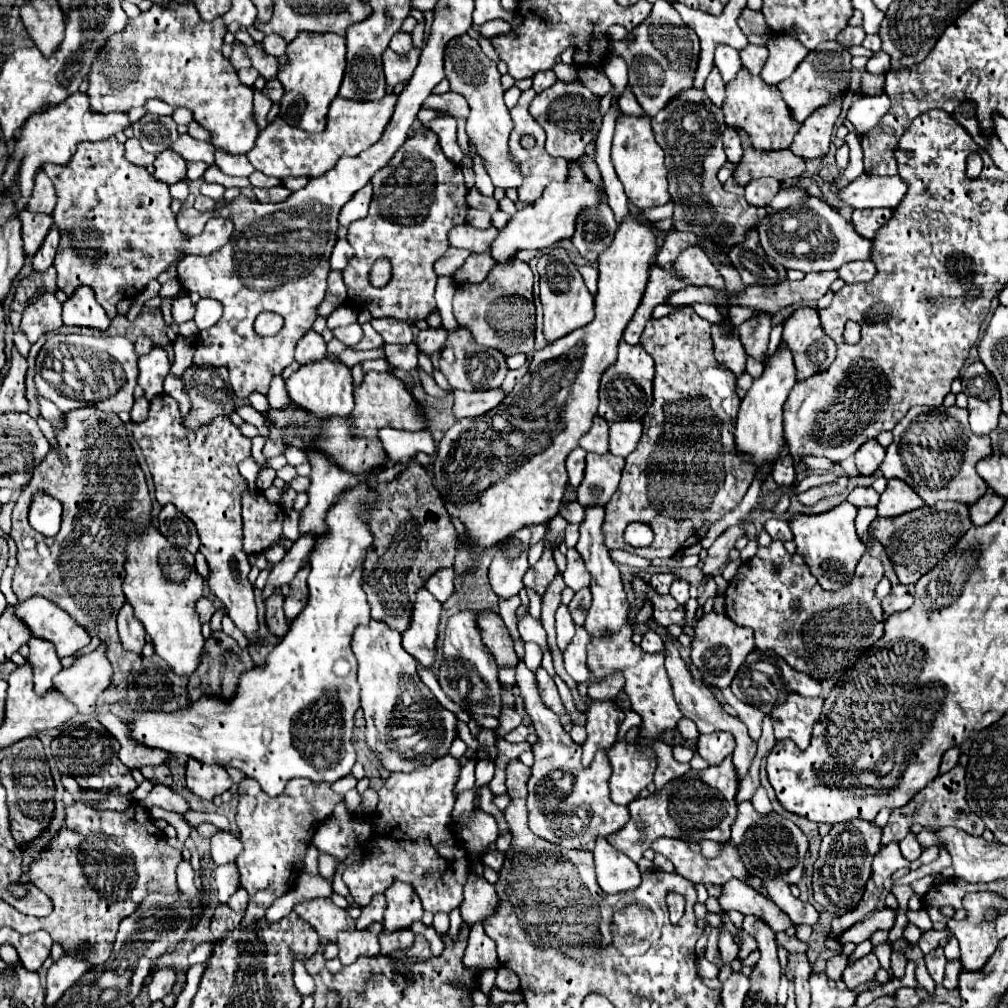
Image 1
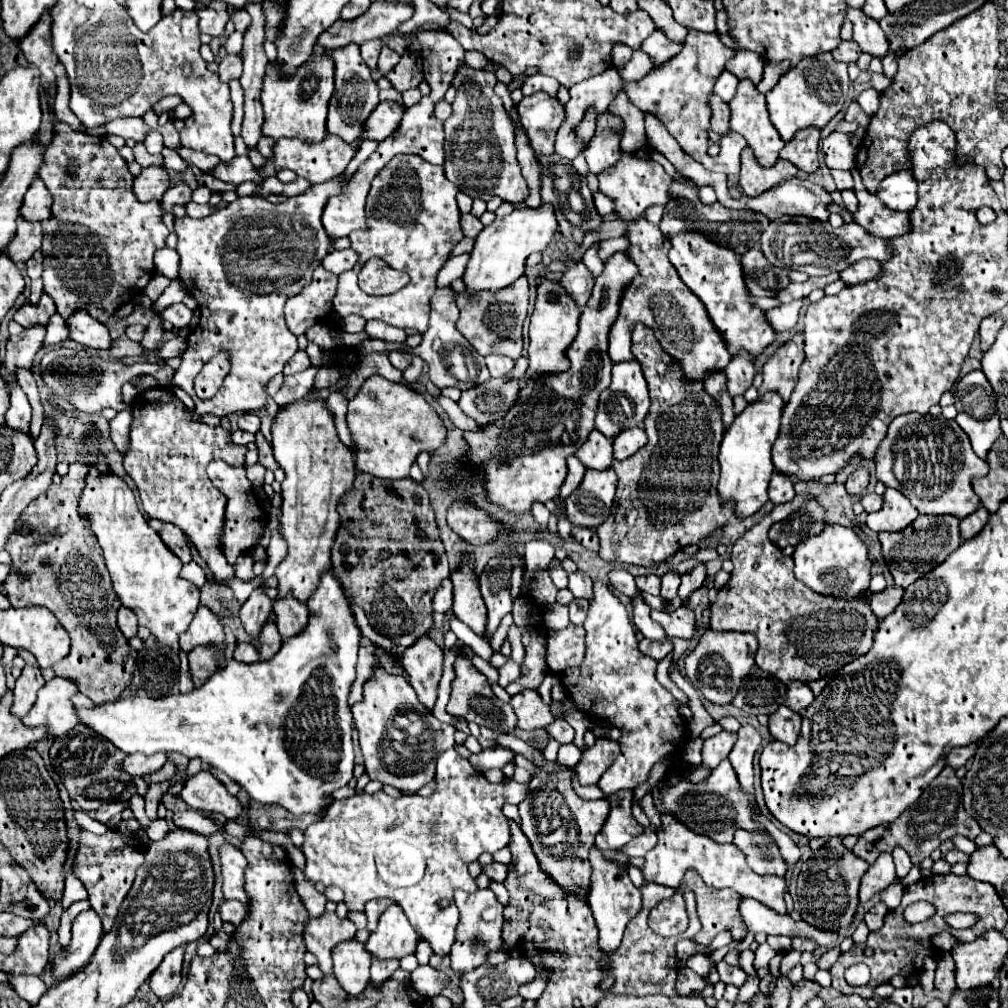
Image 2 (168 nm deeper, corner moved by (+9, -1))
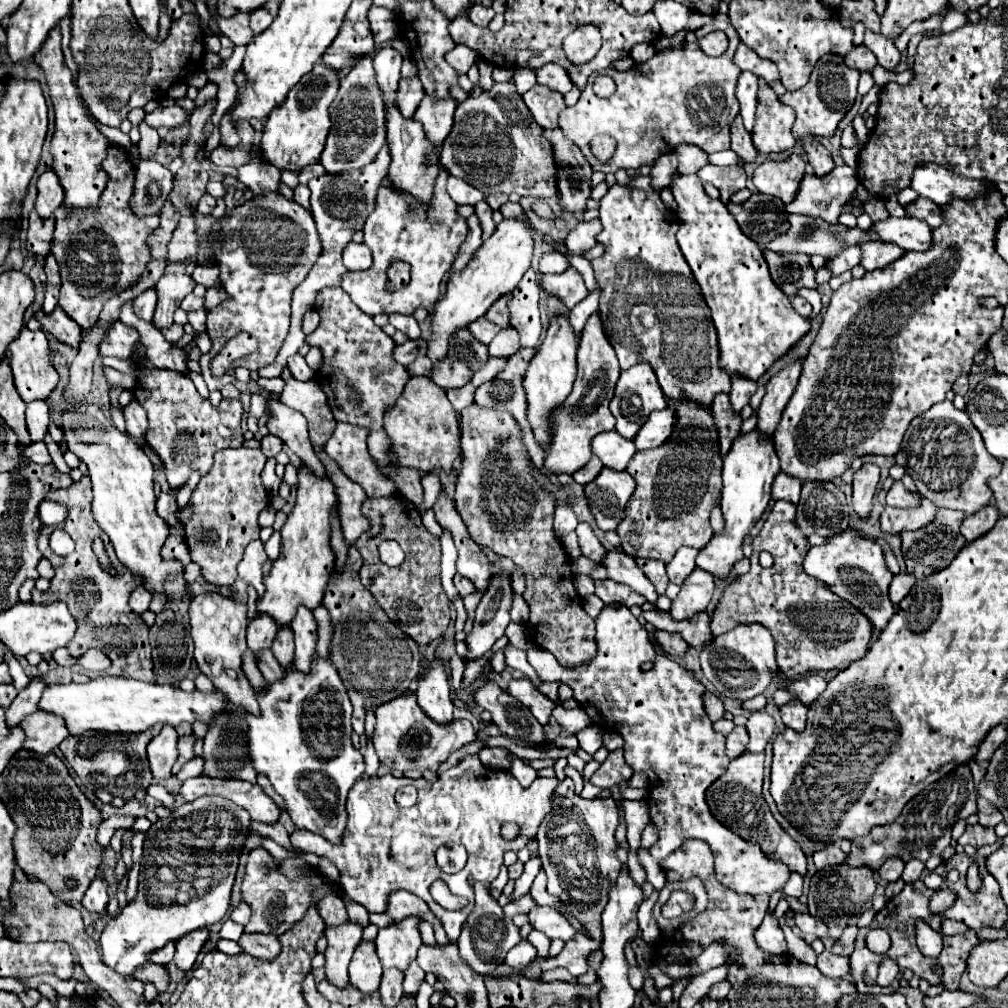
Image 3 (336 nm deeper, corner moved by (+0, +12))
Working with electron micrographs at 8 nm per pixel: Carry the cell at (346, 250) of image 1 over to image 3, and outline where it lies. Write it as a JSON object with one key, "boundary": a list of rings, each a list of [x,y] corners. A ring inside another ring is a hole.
{"boundary":[[[350,242],[350,244],[344,248],[344,264],[346,264],[346,268],[352,270],[352,272],[368,270],[368,268],[372,266],[372,254],[370,254],[370,250],[368,250],[364,244]]]}

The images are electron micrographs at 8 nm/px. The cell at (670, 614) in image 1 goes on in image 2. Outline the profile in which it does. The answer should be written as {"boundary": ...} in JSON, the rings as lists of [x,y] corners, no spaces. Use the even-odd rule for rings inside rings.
{"boundary":[[[681,605],[675,611],[663,611],[663,609],[655,609],[653,619],[657,623],[663,625],[667,637],[681,637],[681,639],[689,639],[695,633],[695,615],[689,607]]]}

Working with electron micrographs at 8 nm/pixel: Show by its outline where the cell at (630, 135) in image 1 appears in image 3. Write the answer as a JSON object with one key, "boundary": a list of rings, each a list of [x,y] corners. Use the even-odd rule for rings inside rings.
{"boundary":[[[638,176],[630,186],[608,188],[598,210],[604,230],[596,236],[596,242],[604,246],[604,254],[590,264],[600,286],[600,320],[612,348],[616,350],[620,368],[626,370],[638,362],[648,362],[666,398],[710,408],[716,394],[730,392],[730,378],[726,372],[718,372],[716,328],[710,320],[710,308],[706,308],[698,282],[676,242],[676,232],[680,228],[676,214],[668,210],[660,200],[660,194],[650,188],[650,176]]]}

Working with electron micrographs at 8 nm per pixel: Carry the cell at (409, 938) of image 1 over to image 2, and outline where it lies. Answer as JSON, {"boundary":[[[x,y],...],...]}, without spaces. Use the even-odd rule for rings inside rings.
{"boundary":[[[373,957],[371,961],[371,983],[373,985],[381,985],[385,979],[389,979],[393,975],[393,971],[399,967],[399,961],[397,959],[379,959],[379,957]]]}

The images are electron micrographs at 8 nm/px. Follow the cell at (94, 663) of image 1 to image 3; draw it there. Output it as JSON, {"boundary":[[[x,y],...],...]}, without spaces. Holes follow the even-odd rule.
{"boundary":[[[34,712],[22,724],[26,740],[22,744],[24,750],[46,756],[58,748],[58,744],[68,738],[66,724],[60,716],[50,716],[48,712]]]}

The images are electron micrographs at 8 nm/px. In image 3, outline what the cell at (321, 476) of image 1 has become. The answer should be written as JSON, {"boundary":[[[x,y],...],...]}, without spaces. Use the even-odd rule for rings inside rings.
{"boundary":[[[300,468],[298,472],[298,498],[292,514],[288,516],[282,532],[282,548],[274,560],[270,574],[264,578],[266,592],[256,602],[256,616],[268,614],[280,628],[290,626],[300,606],[314,610],[320,606],[324,588],[334,570],[334,552],[330,548],[330,508],[336,506],[336,492],[330,478],[316,478]]]}

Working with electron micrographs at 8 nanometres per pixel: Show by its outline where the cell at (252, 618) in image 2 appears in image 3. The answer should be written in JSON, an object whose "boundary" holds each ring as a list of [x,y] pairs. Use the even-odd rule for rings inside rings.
{"boundary":[[[260,616],[248,624],[248,650],[256,656],[260,650],[268,650],[274,642],[278,626],[268,616]]]}

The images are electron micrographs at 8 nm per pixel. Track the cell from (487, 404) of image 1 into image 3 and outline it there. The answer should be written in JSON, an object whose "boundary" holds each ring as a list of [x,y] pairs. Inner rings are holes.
{"boundary":[[[520,348],[516,354],[512,354],[512,356],[508,358],[508,364],[506,364],[504,372],[498,374],[498,378],[494,378],[492,382],[486,382],[486,384],[478,386],[474,402],[482,404],[482,406],[486,406],[486,408],[506,408],[506,412],[514,412],[516,420],[522,424],[526,448],[528,448],[528,452],[530,452],[530,457],[534,465],[541,473],[546,474],[551,479],[552,483],[560,485],[561,483],[557,476],[549,473],[549,471],[545,469],[545,452],[538,444],[534,444],[534,436],[530,436],[530,424],[528,424],[528,420],[526,420],[526,394],[522,392],[522,376],[524,376],[524,372],[526,372],[526,368],[528,368],[528,364],[530,364],[530,360],[532,360],[534,354],[536,354],[536,348]]]}

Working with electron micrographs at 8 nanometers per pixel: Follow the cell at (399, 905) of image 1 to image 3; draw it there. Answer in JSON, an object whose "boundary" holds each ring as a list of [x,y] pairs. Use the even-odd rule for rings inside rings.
{"boundary":[[[410,916],[410,920],[402,920],[388,928],[382,928],[374,944],[382,968],[398,968],[400,972],[406,972],[410,962],[416,960],[418,948],[422,946],[418,920]]]}

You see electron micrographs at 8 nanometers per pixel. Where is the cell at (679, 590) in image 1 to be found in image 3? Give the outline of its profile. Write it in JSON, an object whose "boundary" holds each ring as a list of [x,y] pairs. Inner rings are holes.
{"boundary":[[[680,548],[676,552],[676,556],[666,564],[668,570],[668,578],[674,584],[682,584],[696,568],[694,560],[696,560],[698,552],[694,552],[694,548]]]}

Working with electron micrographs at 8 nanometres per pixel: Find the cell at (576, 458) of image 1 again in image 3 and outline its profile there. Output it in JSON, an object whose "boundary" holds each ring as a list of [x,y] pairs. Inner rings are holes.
{"boundary":[[[592,458],[584,468],[580,468],[572,478],[578,482],[578,484],[588,484],[588,482],[592,482],[598,474],[600,474],[600,470],[602,470],[602,462],[600,462],[600,458]]]}

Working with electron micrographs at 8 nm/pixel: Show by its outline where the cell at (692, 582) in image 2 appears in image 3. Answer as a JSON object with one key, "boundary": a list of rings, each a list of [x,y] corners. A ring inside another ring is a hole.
{"boundary":[[[696,568],[696,572],[692,572],[686,578],[686,584],[682,584],[680,594],[672,602],[672,608],[670,608],[672,618],[688,620],[698,612],[706,612],[712,600],[712,594],[714,594],[714,580],[710,580],[706,572]]]}

